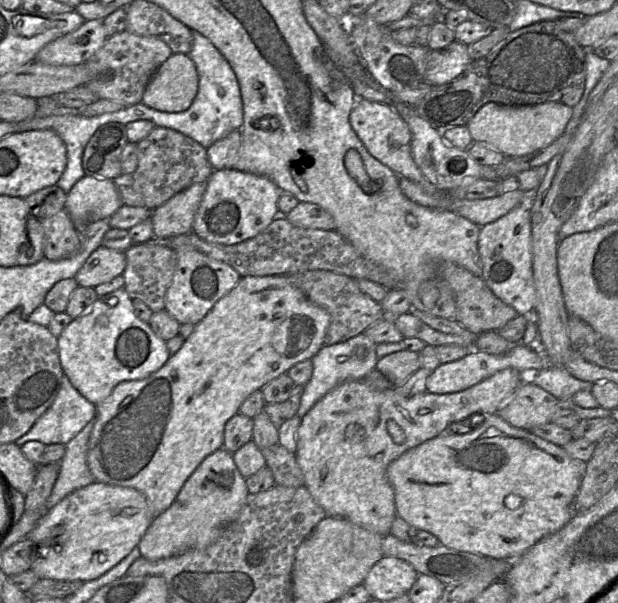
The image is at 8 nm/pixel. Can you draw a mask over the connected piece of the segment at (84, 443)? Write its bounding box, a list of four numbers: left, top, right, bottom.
[46,420,96,512]

